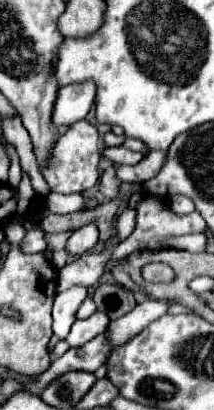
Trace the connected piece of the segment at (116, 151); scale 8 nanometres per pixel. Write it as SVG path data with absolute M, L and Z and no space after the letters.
M124 146L104 148L102 154L104 154L106 158L110 158L114 164L136 164L136 162L140 162L142 156L144 156L144 154L140 154L140 152L132 152L132 150L128 150L128 148L124 148Z

